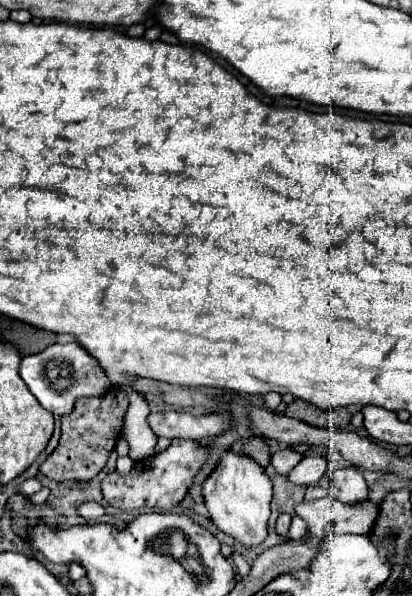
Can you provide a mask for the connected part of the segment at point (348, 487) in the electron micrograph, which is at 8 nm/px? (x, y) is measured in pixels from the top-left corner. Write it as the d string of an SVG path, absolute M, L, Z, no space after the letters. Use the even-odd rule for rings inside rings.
M347 467L343 469L343 487L331 487L329 493L343 503L359 503L367 499L367 485L359 469Z

